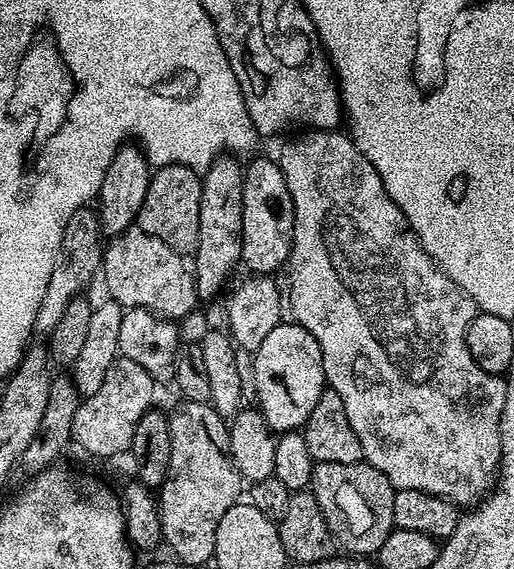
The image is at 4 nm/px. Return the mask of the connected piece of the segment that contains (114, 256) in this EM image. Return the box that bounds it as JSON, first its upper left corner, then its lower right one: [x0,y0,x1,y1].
[101,226,197,322]

